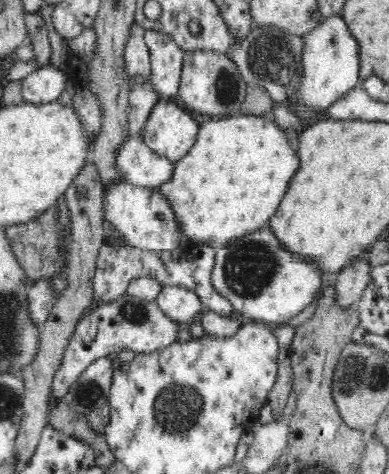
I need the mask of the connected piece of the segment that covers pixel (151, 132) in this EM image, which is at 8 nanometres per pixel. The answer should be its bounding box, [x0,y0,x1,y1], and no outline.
[143,100,200,163]

